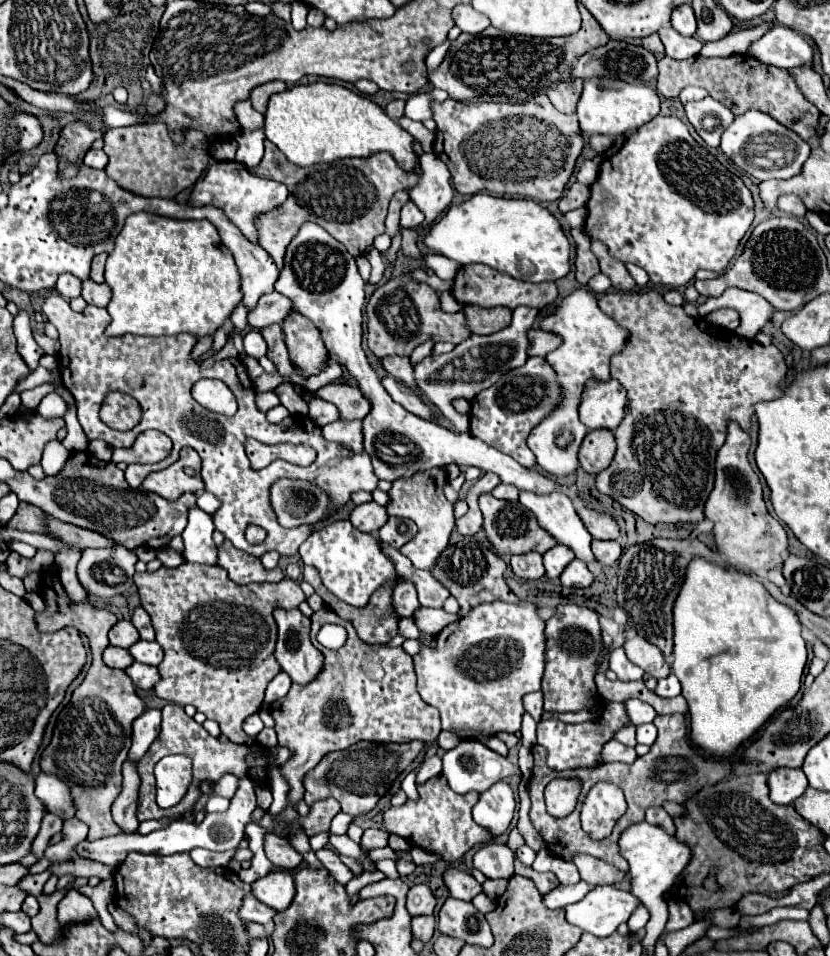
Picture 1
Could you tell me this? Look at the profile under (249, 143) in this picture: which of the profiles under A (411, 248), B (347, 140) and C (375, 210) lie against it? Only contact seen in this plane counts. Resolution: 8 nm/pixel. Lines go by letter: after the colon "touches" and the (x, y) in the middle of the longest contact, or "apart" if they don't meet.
A: apart
B: touches (264, 132)
C: touches (262, 156)

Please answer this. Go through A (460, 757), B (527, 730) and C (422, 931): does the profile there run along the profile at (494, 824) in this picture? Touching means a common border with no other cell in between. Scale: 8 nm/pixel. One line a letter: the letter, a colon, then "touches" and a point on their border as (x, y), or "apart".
A: touches (489, 787)
B: apart
C: apart

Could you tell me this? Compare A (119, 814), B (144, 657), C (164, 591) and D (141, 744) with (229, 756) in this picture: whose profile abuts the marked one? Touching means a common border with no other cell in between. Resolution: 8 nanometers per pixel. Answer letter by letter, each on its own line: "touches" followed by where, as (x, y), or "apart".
A: touches (138, 793)
B: apart
C: touches (247, 757)
D: touches (155, 739)

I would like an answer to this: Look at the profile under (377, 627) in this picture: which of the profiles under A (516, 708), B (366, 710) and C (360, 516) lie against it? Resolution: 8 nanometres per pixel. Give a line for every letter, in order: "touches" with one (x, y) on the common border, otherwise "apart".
A: apart
B: touches (353, 626)
C: apart

